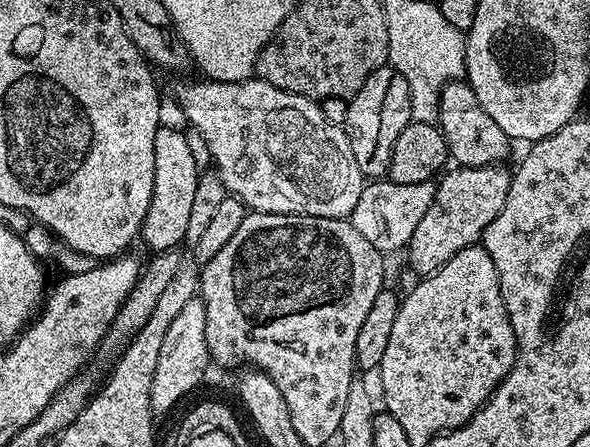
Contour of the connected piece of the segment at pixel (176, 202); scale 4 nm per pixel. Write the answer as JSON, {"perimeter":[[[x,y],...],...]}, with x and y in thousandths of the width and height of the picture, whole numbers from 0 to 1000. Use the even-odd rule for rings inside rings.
{"perimeter":[[[275,282],[263,300],[263,416],[256,430],[256,461],[249,461],[249,488],[242,488],[237,535],[254,555],[254,566],[298,557],[315,544],[317,497],[324,488],[324,461],[331,454],[331,416],[337,391],[334,349],[320,313],[300,286]]]}

